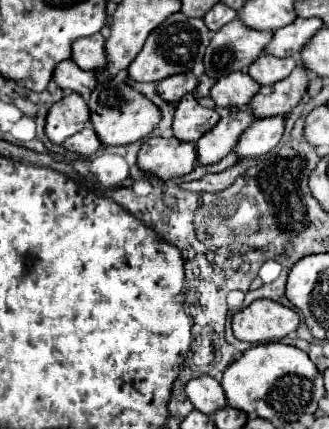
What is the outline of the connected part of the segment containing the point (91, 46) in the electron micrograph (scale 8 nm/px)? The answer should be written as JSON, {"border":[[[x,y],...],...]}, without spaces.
{"border":[[[102,34],[76,40],[72,44],[72,60],[82,70],[104,70],[108,64],[106,40]]]}

